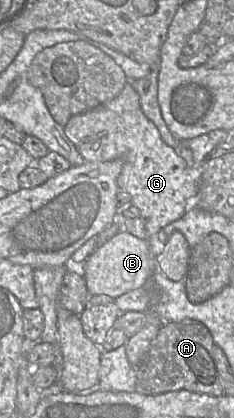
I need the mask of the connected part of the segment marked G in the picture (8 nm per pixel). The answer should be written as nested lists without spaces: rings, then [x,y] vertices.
[[[130,81],[113,100],[95,109],[72,116],[65,125],[64,131],[85,162],[106,162],[116,159],[122,161],[122,170],[117,179],[118,188],[127,192],[131,196],[131,204],[139,209],[139,218],[142,219],[147,232],[146,240],[149,242],[153,255],[158,256],[163,250],[158,233],[166,225],[182,218],[195,200],[201,178],[200,168],[195,165],[188,168],[175,150],[164,143],[155,124],[144,115],[139,95]]]

